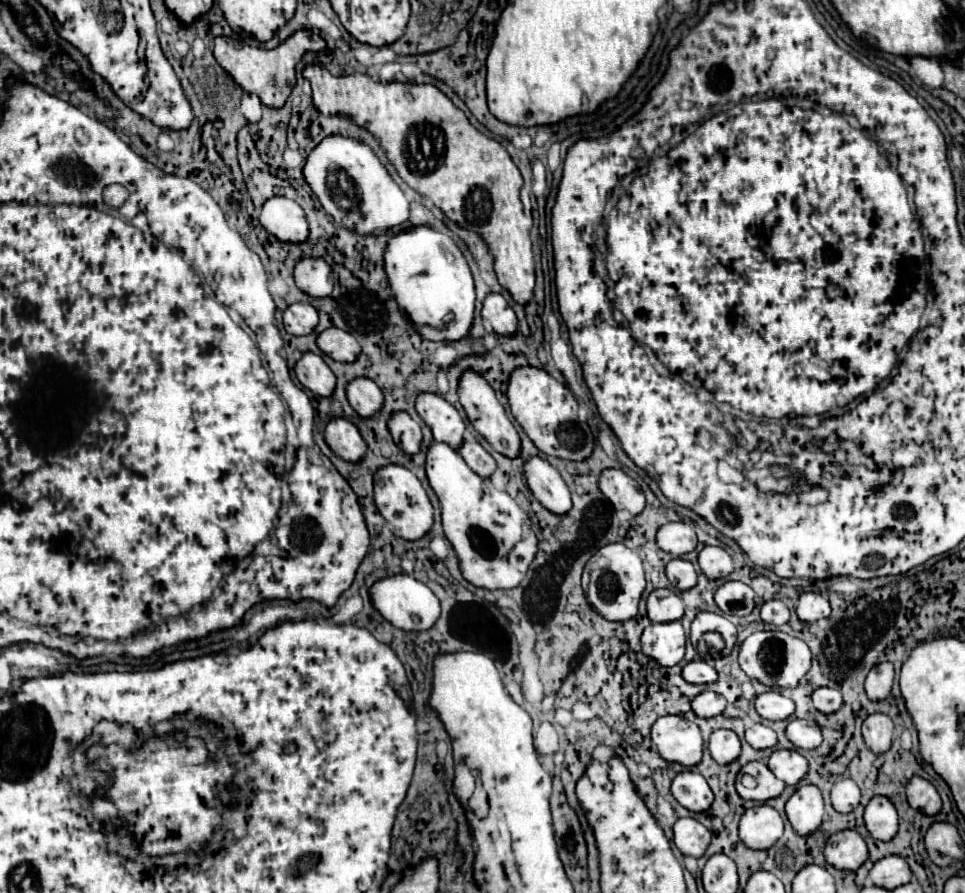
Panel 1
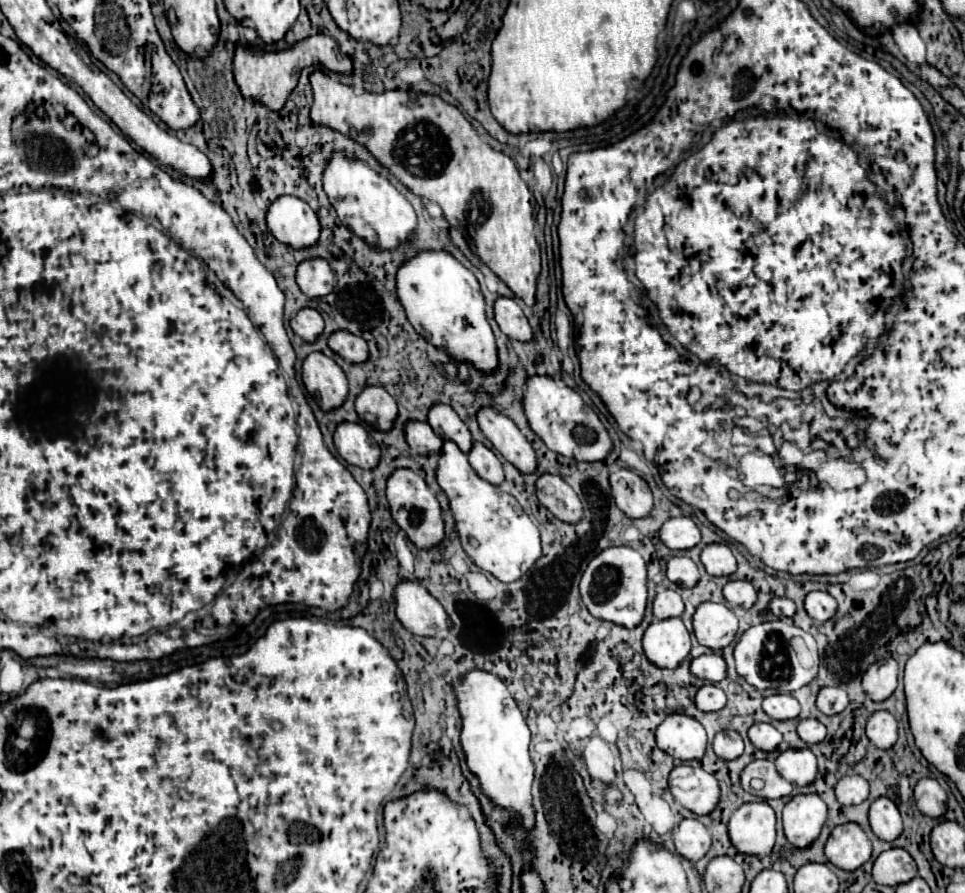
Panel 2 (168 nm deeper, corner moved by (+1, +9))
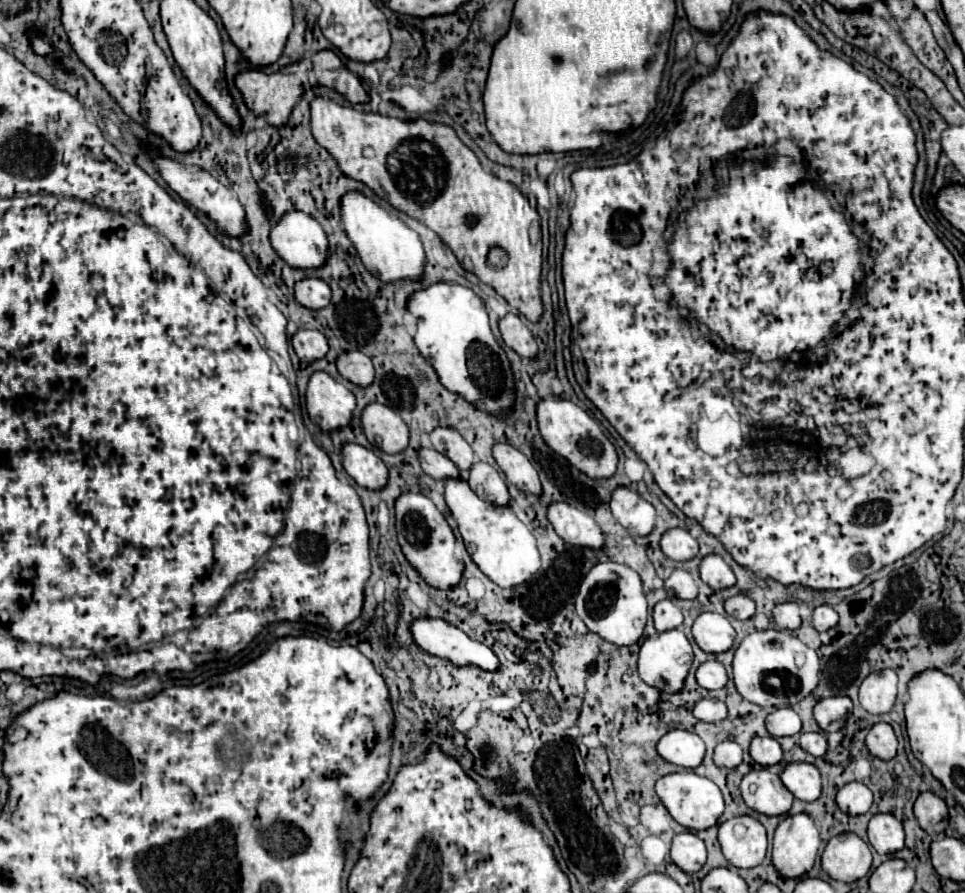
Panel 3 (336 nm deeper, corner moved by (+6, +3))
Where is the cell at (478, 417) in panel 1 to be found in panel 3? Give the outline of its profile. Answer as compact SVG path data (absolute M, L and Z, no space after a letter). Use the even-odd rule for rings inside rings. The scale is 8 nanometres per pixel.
M496 443L492 449L492 455L494 455L498 467L504 471L506 479L510 483L514 483L520 491L524 491L526 495L530 495L530 493L538 495L542 491L538 473L522 451L512 447L510 443Z

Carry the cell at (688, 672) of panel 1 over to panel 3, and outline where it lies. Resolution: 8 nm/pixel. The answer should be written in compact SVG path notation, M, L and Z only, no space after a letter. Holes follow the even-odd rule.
M710 659L706 663L702 663L696 671L696 681L700 687L708 689L708 691L714 691L714 689L722 689L728 681L726 677L726 669L720 661L716 659Z

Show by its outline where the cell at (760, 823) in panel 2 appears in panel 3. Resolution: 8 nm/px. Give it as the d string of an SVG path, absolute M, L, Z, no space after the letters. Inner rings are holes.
M740 815L724 821L718 827L718 841L724 857L734 867L750 869L766 857L766 829L752 815Z

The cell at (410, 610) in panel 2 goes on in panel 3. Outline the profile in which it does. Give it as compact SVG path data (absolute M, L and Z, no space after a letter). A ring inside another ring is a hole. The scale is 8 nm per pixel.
M428 615L414 619L410 633L424 651L446 657L454 665L478 665L486 671L498 669L498 657L486 645L472 641L464 631L444 619L432 619Z

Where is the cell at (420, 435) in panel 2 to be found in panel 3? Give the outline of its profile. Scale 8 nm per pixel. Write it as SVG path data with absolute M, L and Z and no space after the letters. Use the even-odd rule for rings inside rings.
M426 447L418 449L418 459L420 459L422 469L434 479L442 479L444 481L448 477L460 477L458 467L448 457L444 457L442 453L438 453L432 447L430 449L426 449Z

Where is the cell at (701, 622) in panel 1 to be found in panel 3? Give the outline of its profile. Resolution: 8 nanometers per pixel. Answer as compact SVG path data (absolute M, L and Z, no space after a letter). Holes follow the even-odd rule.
M700 613L692 625L692 635L704 653L718 655L732 647L736 631L724 615Z

